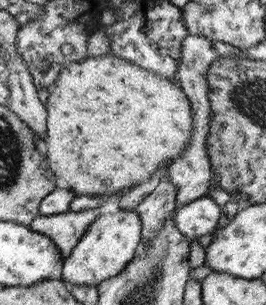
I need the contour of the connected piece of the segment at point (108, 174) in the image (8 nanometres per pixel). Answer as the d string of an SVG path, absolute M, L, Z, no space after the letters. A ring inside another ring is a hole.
M101 54L95 57L86 57L83 60L70 62L64 66L58 77L54 81L54 85L47 87L48 99L46 99L46 135L44 135L44 145L46 145L46 161L48 167L56 178L64 179L66 185L74 192L74 195L90 195L90 196L106 196L108 194L116 194L116 192L126 191L130 186L136 187L140 182L144 182L150 173L154 173L158 169L158 165L166 159L166 157L178 157L184 149L184 145L190 139L190 131L192 131L192 113L190 109L190 101L184 95L184 91L180 89L178 81L168 81L164 75L156 75L152 71L146 71L130 61L124 61L120 57L114 55Z

